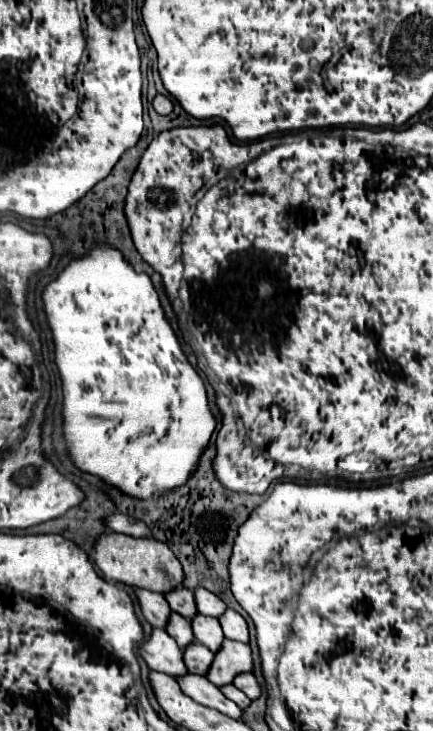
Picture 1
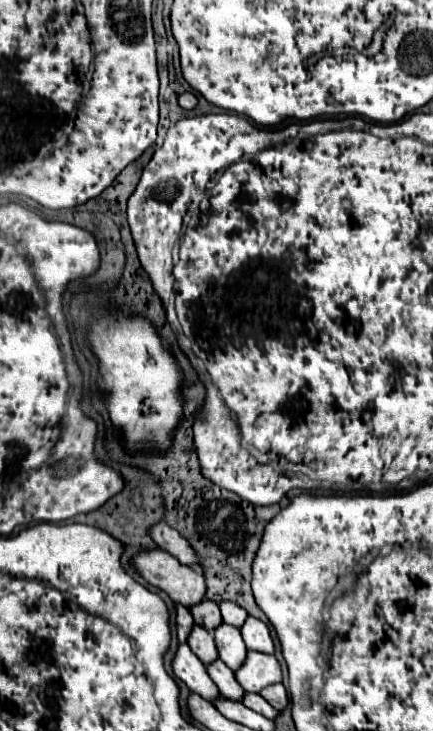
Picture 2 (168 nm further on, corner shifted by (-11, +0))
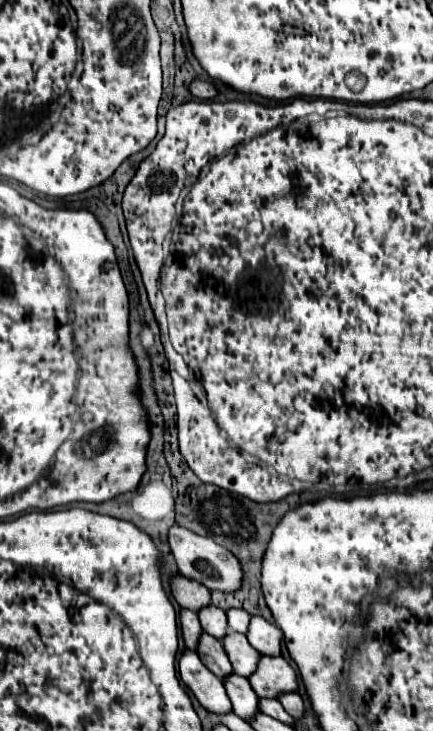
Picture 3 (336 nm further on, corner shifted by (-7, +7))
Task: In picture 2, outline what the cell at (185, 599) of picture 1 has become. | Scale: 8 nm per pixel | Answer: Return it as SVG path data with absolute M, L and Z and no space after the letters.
M205 599L199 605L191 607L191 613L195 617L195 623L201 625L203 629L207 629L207 631L213 631L213 629L217 629L223 623L219 605L215 601L209 601L209 599Z

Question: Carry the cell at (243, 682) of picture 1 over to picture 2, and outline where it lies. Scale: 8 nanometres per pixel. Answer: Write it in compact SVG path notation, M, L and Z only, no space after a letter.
M281 683L277 685L269 685L261 691L261 697L265 697L277 711L283 711L287 705L289 705L289 699L287 699L287 691Z

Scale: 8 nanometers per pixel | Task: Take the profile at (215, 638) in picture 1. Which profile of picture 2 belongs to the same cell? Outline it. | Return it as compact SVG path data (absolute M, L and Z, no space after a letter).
M219 625L219 629L213 631L215 635L215 643L217 643L217 649L219 649L219 657L221 661L237 671L239 665L243 665L245 657L247 657L247 647L243 643L243 637L241 637L241 631L231 627L231 625Z

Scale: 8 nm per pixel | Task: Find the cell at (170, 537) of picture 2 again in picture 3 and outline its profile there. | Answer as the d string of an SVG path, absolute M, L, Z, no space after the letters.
M173 526L169 530L169 546L171 546L175 562L179 566L179 572L185 578L193 578L193 580L205 584L209 590L219 590L219 592L231 592L231 590L239 588L239 582L243 576L239 562L227 548L215 544L211 538L199 536L183 526Z

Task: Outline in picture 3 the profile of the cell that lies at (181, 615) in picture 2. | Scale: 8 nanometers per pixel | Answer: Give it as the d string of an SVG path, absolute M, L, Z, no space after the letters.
M181 610L179 612L179 620L181 620L181 632L183 632L183 640L185 640L185 646L187 648L195 648L197 646L197 640L199 640L199 634L201 634L201 624L199 624L199 618L193 610Z

